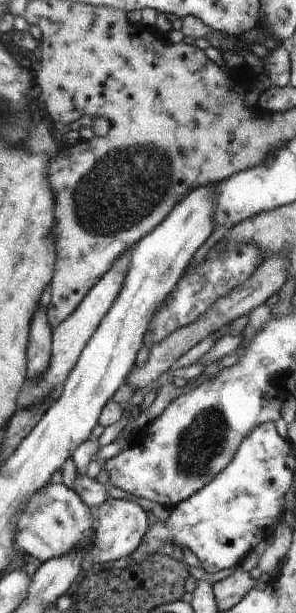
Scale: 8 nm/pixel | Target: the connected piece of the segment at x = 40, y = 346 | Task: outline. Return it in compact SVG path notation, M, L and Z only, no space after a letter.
M41 307L32 320L32 333L29 340L29 381L43 375L43 371L49 367L49 359L52 348L52 329L49 325L47 311Z

